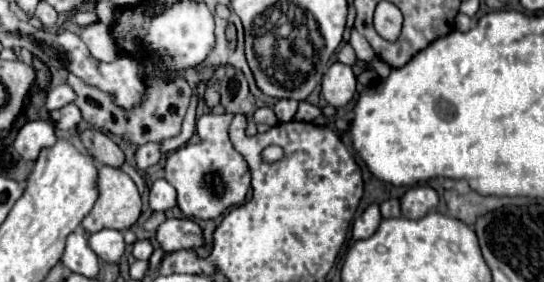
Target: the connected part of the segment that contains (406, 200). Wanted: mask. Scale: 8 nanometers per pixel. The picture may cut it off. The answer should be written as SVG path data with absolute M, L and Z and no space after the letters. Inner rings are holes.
M412 186L402 196L402 216L404 218L422 218L426 212L436 208L438 194L430 186Z

